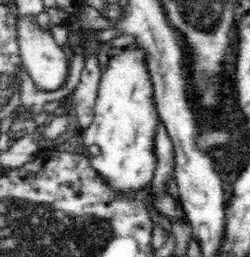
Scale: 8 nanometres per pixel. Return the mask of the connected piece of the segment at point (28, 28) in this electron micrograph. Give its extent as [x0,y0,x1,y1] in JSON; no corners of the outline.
[16,16,69,92]

